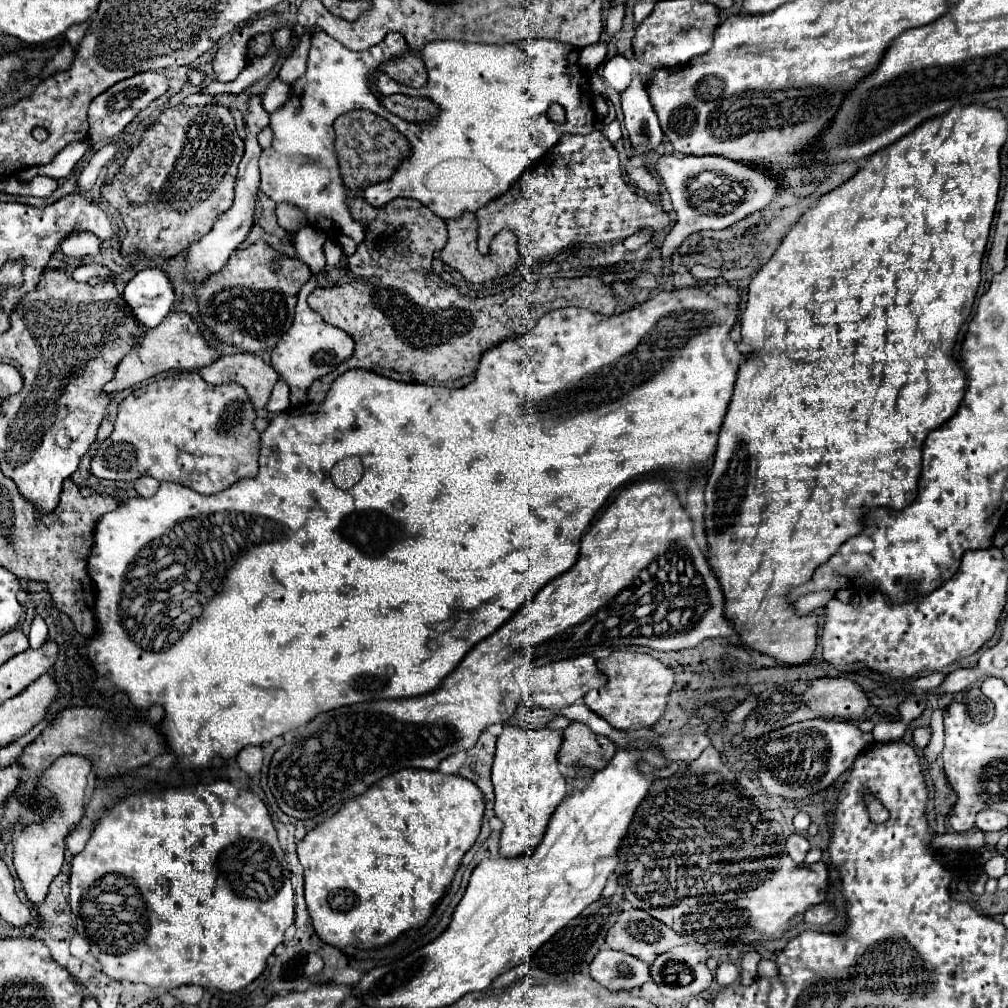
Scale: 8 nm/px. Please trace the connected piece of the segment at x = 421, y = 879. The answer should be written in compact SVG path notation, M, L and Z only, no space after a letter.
M399 769L397 773L387 775L379 783L371 785L363 795L357 795L355 799L347 801L333 817L319 823L315 829L311 829L297 843L297 855L299 855L299 863L303 867L303 877L305 877L305 901L307 901L307 909L309 909L315 933L325 943L335 945L335 947L353 945L353 947L359 947L359 949L373 949L373 947L381 947L381 945L387 945L387 943L395 941L407 929L423 927L427 923L431 911L435 909L435 903L449 889L449 885L453 881L453 875L459 869L459 863L461 863L463 855L477 841L477 835L481 831L483 811L485 811L483 793L479 791L479 787L475 783L467 781L461 775L443 775L439 771L429 771L429 769Z

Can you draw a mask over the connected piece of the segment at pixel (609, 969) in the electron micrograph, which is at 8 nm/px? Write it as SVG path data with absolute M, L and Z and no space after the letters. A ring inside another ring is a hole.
M601 949L589 965L589 975L607 989L635 989L649 981L649 965L615 949Z

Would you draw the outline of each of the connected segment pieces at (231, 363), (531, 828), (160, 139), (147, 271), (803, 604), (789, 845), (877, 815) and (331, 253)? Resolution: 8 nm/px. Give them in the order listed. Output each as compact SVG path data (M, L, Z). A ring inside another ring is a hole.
M237 353L237 355L221 357L211 367L203 367L199 375L207 383L215 383L215 385L227 381L235 381L243 385L257 409L267 407L273 385L279 379L279 373L271 365L267 365L259 355L253 353Z
M505 725L497 737L497 751L493 761L493 787L495 787L495 815L503 821L499 851L503 857L527 855L539 845L547 819L567 795L565 777L559 771L557 753L563 743L559 729L523 729Z
M209 103L191 109L183 109L181 105L177 105L163 111L155 127L149 129L143 135L141 143L131 151L129 159L115 175L115 181L107 187L101 187L103 199L109 205L117 207L129 233L127 239L121 241L123 253L135 251L147 257L155 257L155 255L173 257L185 251L189 243L199 241L203 235L207 235L213 223L233 203L233 185L237 177L237 165L243 159L243 151L245 151L245 143L237 135L233 117L227 107Z
M145 267L125 287L123 293L133 299L133 313L143 327L157 327L173 309L175 289L169 275L161 267Z
M823 591L823 593L811 593L811 595L805 595L805 597L799 597L793 607L795 607L795 611L799 615L815 613L815 611L823 609L831 597L833 597L833 593L827 593L827 591Z
M799 833L789 835L787 841L785 841L785 851L787 851L787 855L789 855L795 863L803 863L803 859L805 859L805 855L807 855L809 849L811 849L811 845L809 845L807 837L803 837L803 835L799 835Z
M864 796L864 801L873 823L885 823L887 821L887 809L879 803L879 800L873 796Z
M327 239L327 241L325 241L325 257L327 257L327 265L337 265L339 259L341 259L341 255L343 255L343 249L341 249L335 241Z

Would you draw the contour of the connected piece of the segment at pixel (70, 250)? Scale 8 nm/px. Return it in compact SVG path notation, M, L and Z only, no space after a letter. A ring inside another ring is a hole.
M79 233L79 235L71 235L71 239L65 239L61 243L61 251L67 259L89 261L89 259L95 259L101 253L101 243L95 235Z

